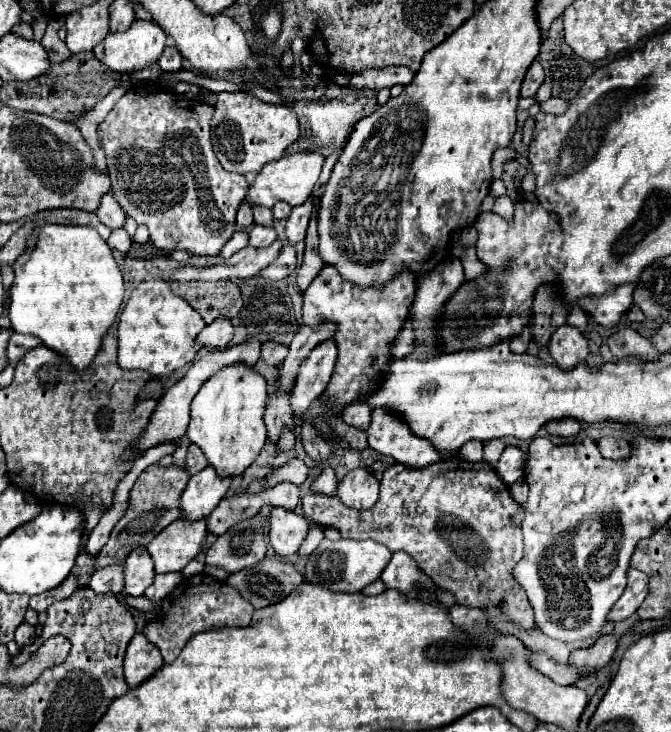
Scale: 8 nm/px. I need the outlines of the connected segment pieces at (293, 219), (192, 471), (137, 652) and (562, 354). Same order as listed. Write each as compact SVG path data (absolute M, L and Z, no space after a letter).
M304 202L296 208L292 208L292 212L286 220L286 236L288 236L290 244L298 244L304 240L306 228L310 222L310 214L312 214L312 202Z
M188 446L188 454L186 454L186 468L188 468L188 476L196 476L200 470L204 470L208 466L208 460L204 458L202 450L198 446Z
M136 634L128 648L126 648L126 658L124 658L124 676L130 688L140 686L146 682L154 672L158 672L164 666L160 650L148 642L144 634Z
M560 326L552 340L550 340L550 356L554 358L554 364L562 370L572 370L578 364L584 364L590 348L584 334L574 326Z

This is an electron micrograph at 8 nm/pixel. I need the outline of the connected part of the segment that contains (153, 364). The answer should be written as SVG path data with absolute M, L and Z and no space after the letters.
M150 278L140 282L118 322L118 364L124 370L146 370L152 376L166 376L186 364L190 364L202 350L196 336L204 328L202 316L180 296L172 294L170 284L164 278Z

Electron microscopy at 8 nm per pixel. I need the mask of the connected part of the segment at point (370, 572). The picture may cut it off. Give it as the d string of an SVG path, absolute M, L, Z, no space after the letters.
M328 540L322 542L306 560L306 580L326 586L332 592L362 592L368 584L376 582L390 562L392 552L372 540Z

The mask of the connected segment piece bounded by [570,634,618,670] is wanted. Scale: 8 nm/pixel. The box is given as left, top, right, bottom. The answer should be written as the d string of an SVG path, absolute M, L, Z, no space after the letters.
M614 634L598 638L598 642L588 650L574 650L570 654L570 662L576 668L590 668L590 670L602 670L614 656L618 646L618 640Z

